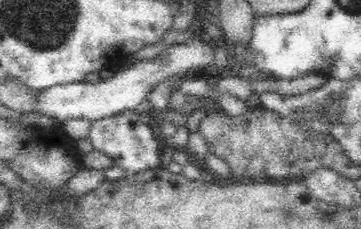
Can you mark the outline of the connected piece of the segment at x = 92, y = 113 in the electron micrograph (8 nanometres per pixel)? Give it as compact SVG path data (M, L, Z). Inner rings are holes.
M187 43L177 45L169 59L163 61L135 61L125 67L121 67L115 73L103 75L97 83L85 83L75 81L73 85L55 85L49 89L43 89L41 93L35 93L35 109L39 115L45 115L49 119L67 121L67 119L91 119L97 121L101 117L113 117L115 113L135 111L139 105L147 103L149 95L153 93L155 85L163 81L165 77L171 77L173 73L179 73L183 79L183 73L187 69L197 69L197 73L203 73L205 67L215 63L215 49L211 43Z

